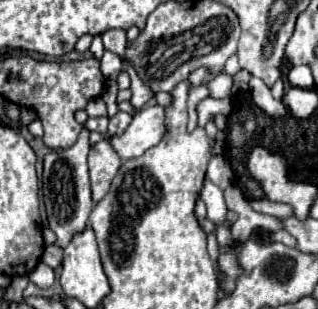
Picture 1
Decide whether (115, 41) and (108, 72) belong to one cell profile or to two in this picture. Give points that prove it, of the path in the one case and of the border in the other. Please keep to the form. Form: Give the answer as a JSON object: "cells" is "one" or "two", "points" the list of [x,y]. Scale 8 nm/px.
{"cells":"two","points":[[105,50],[114,52],[115,54],[117,54],[117,56],[119,56],[119,58],[123,62],[125,62]]}

